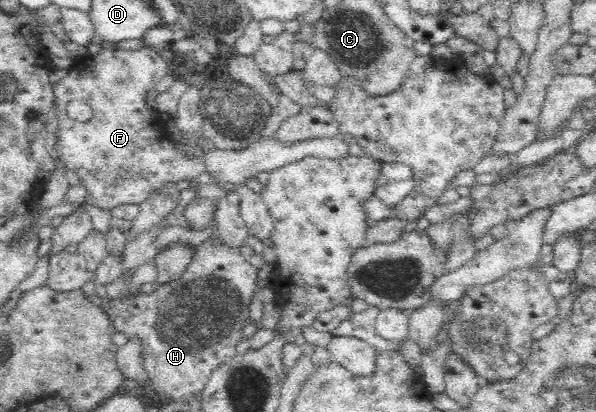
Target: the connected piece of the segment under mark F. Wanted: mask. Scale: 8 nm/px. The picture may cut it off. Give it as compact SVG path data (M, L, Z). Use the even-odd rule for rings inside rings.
M150 47L134 48L134 50L123 50L123 49L101 49L98 54L90 55L87 54L84 57L75 59L75 66L68 70L68 75L63 80L56 84L53 88L53 94L55 100L60 104L60 115L57 120L59 121L59 150L60 155L66 162L68 170L78 175L81 179L81 184L84 184L88 189L88 194L85 198L86 201L100 205L104 209L110 210L114 205L125 202L136 202L141 203L145 200L152 199L158 192L162 192L166 186L172 185L173 183L184 185L186 184L186 178L196 178L200 174L204 173L204 165L202 165L202 158L186 158L182 156L182 152L179 152L174 146L164 139L164 131L162 130L160 116L154 112L152 108L146 106L146 95L148 92L154 90L154 87L168 74L166 71L168 62L164 61L158 53L156 53ZM74 100L84 101L92 107L92 119L88 122L77 122L71 121L67 116L67 106Z

